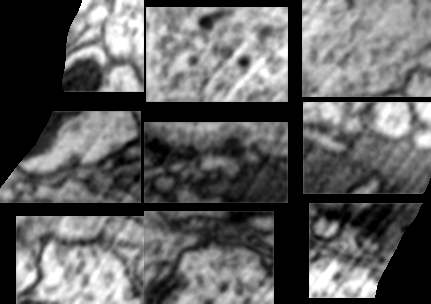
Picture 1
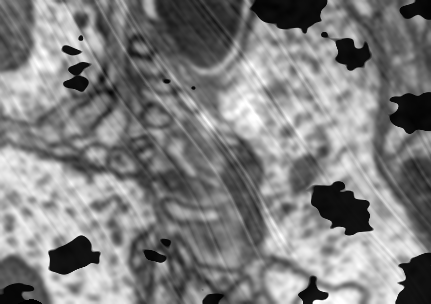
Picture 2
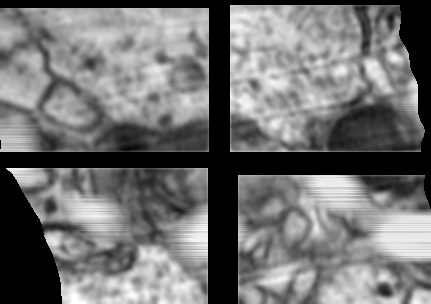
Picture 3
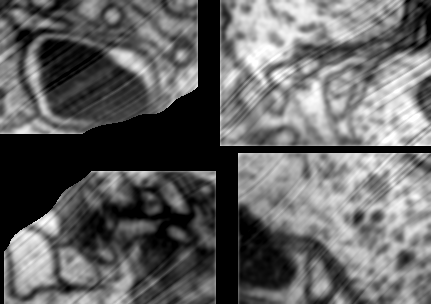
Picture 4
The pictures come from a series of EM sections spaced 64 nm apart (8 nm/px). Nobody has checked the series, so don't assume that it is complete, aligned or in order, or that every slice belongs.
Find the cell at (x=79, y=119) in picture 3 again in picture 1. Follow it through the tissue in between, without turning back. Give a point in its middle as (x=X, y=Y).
(x=391, y=115)

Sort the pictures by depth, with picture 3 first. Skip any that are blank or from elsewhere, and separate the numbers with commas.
3, 2, 4, 1

